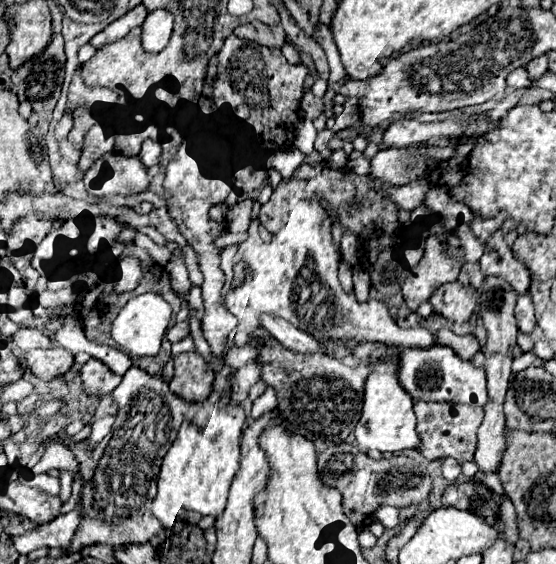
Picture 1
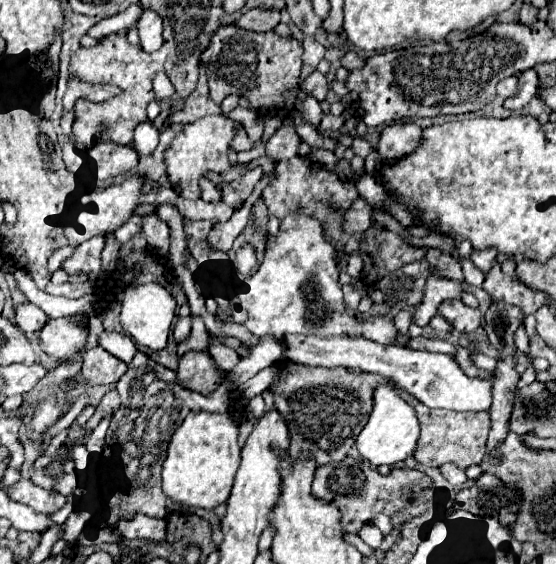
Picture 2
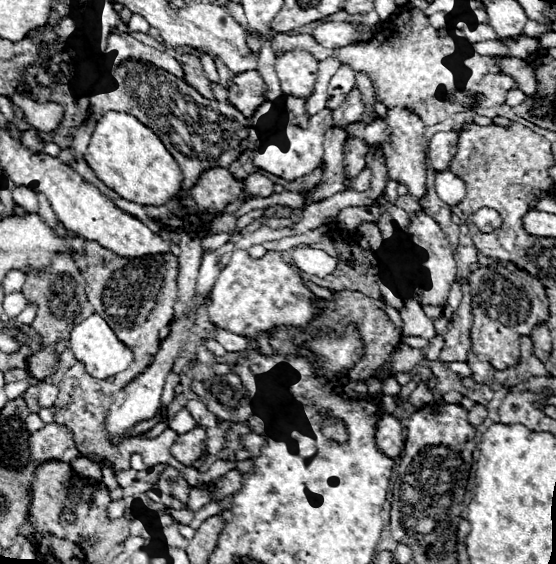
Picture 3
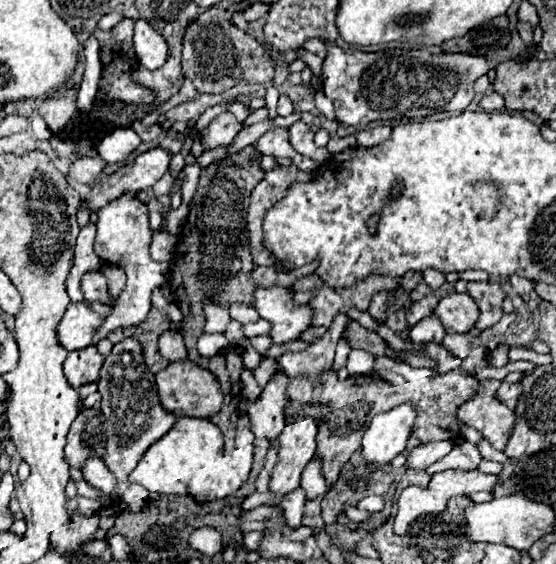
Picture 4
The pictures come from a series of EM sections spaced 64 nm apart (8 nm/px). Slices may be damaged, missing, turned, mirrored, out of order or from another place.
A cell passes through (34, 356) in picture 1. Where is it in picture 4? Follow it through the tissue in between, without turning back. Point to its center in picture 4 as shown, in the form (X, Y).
(75, 332)

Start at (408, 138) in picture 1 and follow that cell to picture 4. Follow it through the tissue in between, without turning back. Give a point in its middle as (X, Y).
(379, 134)

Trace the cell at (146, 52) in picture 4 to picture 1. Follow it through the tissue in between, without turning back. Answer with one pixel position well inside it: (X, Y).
(157, 29)

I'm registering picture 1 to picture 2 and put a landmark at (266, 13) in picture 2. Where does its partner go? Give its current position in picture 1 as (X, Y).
(270, 24)

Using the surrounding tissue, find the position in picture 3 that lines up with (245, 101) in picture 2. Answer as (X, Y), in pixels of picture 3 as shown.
(460, 299)

